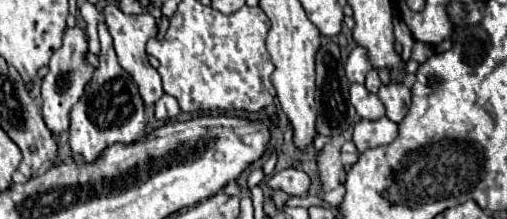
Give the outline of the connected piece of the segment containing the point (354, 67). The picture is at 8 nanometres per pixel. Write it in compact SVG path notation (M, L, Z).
M356 45L346 61L346 77L350 83L364 83L364 75L372 69L372 63L368 59L368 51L364 47Z

